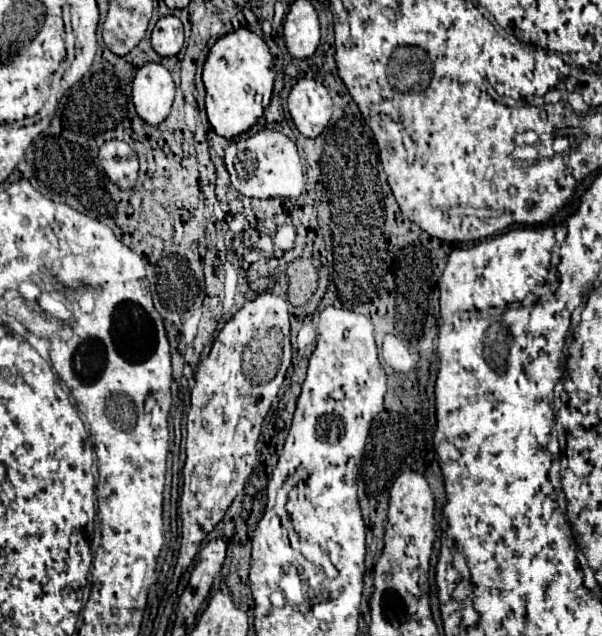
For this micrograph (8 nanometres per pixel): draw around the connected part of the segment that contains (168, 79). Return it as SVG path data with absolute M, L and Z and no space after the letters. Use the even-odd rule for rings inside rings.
M145 63L133 79L131 97L137 115L149 125L159 125L169 115L175 97L171 73L161 63Z

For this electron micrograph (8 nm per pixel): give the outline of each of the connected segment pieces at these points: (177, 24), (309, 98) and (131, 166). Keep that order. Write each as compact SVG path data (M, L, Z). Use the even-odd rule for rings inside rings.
M165 15L155 23L151 45L161 57L173 57L183 47L183 25L177 17Z
M299 79L289 91L287 109L303 137L317 137L331 119L333 103L321 83L313 79Z
M107 141L99 149L99 163L109 177L111 183L115 183L119 189L133 189L137 181L139 161L137 153L125 143L125 141Z

